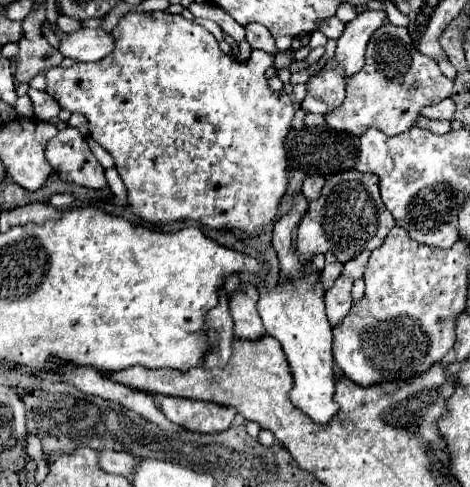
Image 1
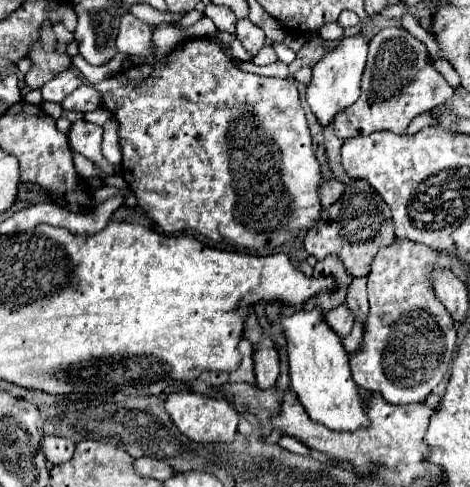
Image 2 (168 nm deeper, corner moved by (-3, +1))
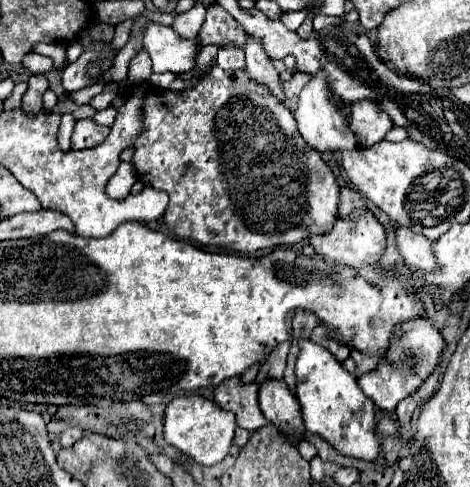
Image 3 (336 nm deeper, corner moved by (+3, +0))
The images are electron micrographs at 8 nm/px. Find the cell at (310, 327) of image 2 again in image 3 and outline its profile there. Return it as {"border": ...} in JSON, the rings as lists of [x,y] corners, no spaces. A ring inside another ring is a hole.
{"border":[[[300,340],[296,360],[296,398],[302,404],[306,430],[322,436],[342,456],[376,462],[382,446],[376,436],[374,402],[360,390],[358,380],[342,368],[342,364],[312,340]]]}

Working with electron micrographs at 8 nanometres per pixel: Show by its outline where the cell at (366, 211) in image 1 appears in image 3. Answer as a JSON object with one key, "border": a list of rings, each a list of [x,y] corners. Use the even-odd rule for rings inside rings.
{"border":[[[354,210],[350,218],[338,218],[332,232],[322,236],[312,236],[310,244],[320,256],[326,258],[326,262],[360,268],[362,264],[380,262],[386,248],[386,232],[384,232],[384,226],[378,222],[378,218],[370,210]]]}

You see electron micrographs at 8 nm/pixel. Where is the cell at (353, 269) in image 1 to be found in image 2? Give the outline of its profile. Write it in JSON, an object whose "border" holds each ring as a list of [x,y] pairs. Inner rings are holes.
{"border":[[[352,277],[352,283],[348,285],[346,291],[346,305],[352,309],[354,317],[366,323],[368,315],[368,299],[366,299],[366,281],[368,277]]]}

